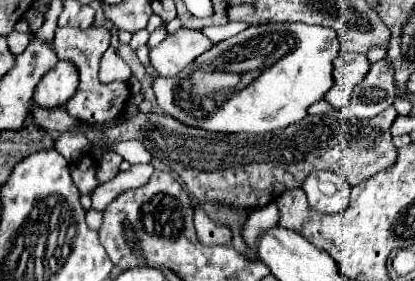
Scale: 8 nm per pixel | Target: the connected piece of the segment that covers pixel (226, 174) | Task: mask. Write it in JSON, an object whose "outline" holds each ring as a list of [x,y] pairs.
{"outline":[[[394,105],[386,107],[374,119],[356,119],[350,111],[338,109],[328,115],[308,115],[300,123],[286,127],[284,131],[274,131],[272,135],[214,135],[196,127],[184,127],[184,123],[170,115],[140,111],[118,125],[94,131],[88,125],[78,123],[78,119],[72,119],[64,109],[34,109],[36,123],[40,123],[48,133],[64,133],[80,127],[92,145],[138,139],[150,153],[154,153],[154,157],[180,175],[188,193],[198,201],[224,201],[242,209],[264,207],[284,191],[302,187],[304,179],[312,171],[334,171],[344,175],[354,187],[376,173],[390,169],[396,163],[396,147],[392,145],[390,135],[390,125],[396,115]]]}

